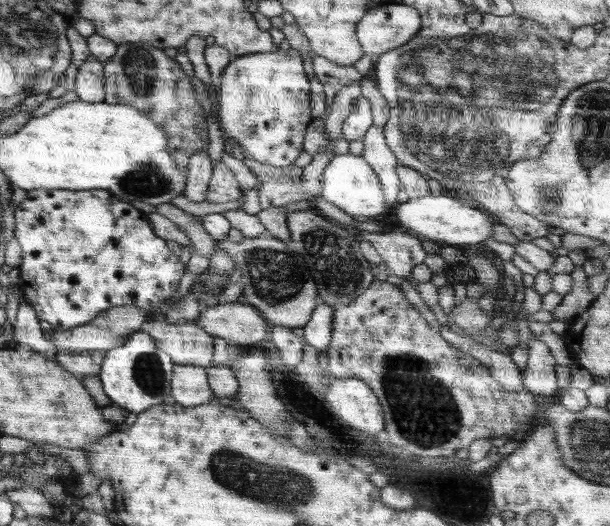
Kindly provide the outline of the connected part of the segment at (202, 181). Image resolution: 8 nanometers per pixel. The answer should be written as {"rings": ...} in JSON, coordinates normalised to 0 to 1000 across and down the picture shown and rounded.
{"rings":[[[325,285],[308,312],[308,335],[305,338],[302,373],[316,384],[336,382],[338,361],[348,337],[346,302],[338,285]]]}

